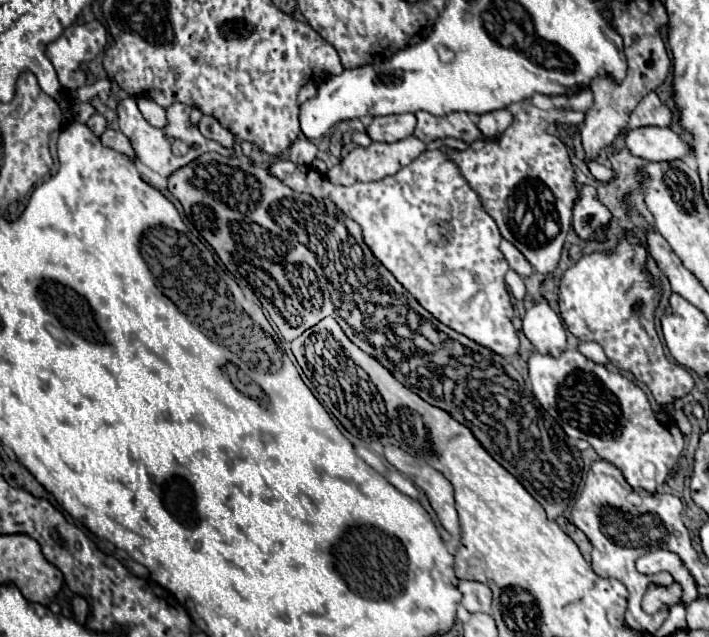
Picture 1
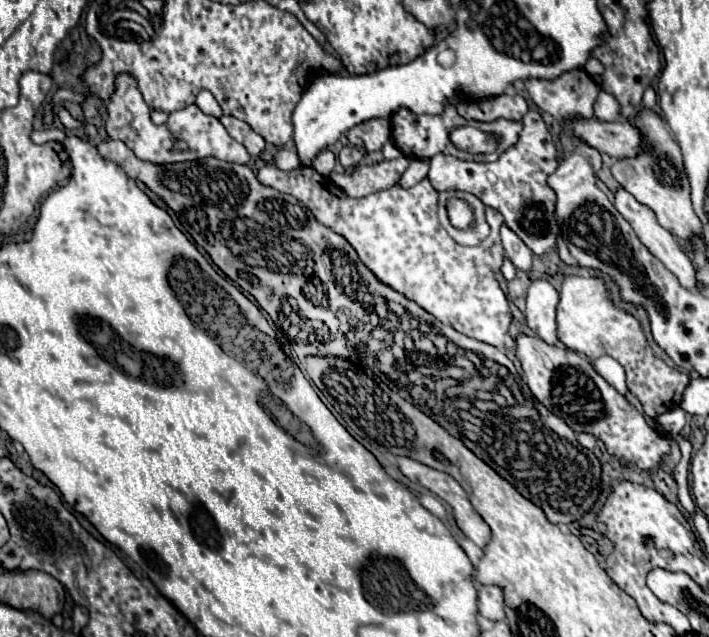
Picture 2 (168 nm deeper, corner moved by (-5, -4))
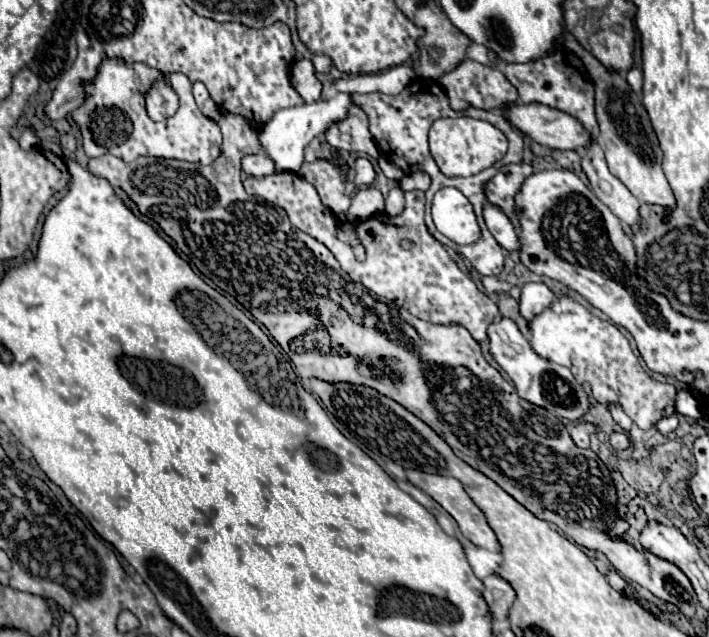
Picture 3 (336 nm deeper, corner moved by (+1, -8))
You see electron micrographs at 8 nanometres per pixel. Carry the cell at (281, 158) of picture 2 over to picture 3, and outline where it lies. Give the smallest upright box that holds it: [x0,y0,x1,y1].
[242,154,274,176]

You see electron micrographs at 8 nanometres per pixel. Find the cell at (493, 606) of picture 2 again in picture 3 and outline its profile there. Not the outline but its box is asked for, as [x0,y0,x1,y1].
[484,574,516,620]

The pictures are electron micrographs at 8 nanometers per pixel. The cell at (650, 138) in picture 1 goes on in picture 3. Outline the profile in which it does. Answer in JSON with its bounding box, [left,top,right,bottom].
[506,104,590,150]

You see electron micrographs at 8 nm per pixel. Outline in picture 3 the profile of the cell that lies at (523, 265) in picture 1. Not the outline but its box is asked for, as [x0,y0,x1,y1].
[482,204,520,250]

